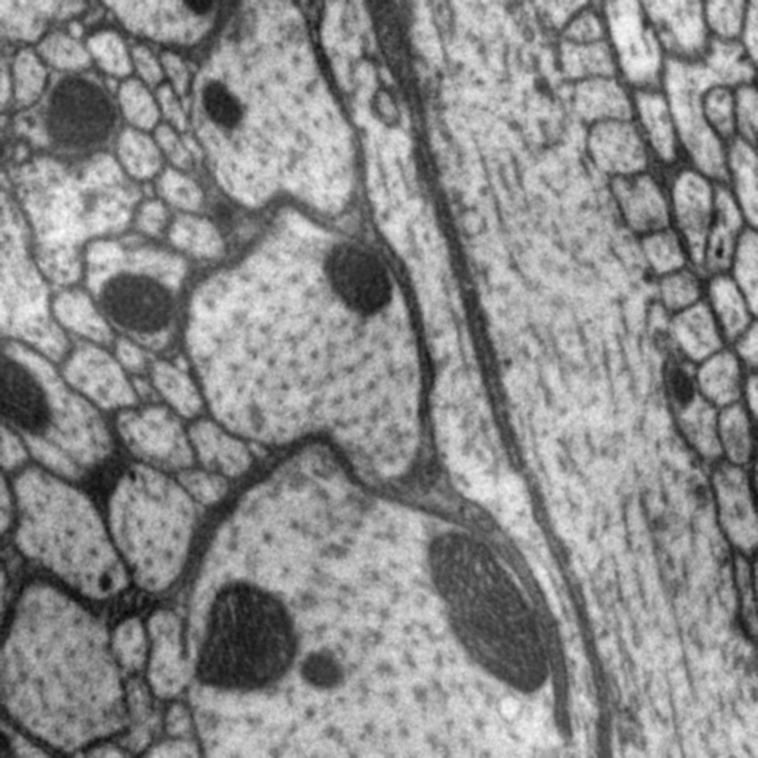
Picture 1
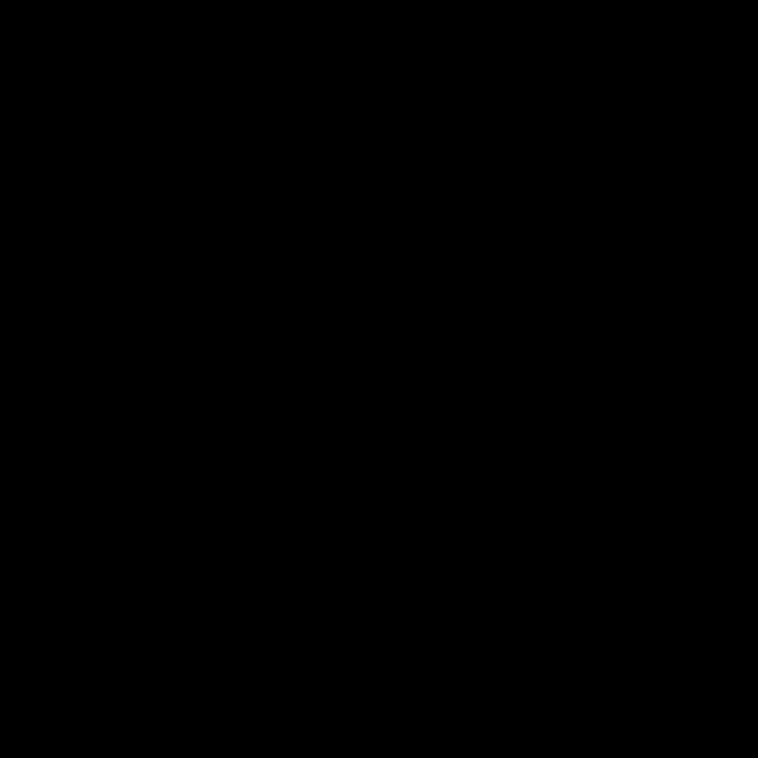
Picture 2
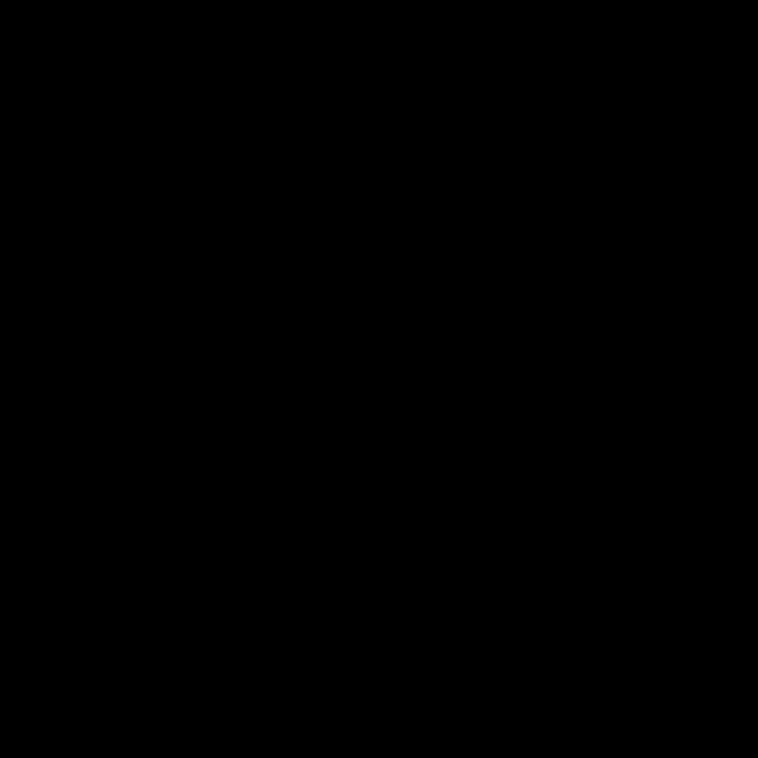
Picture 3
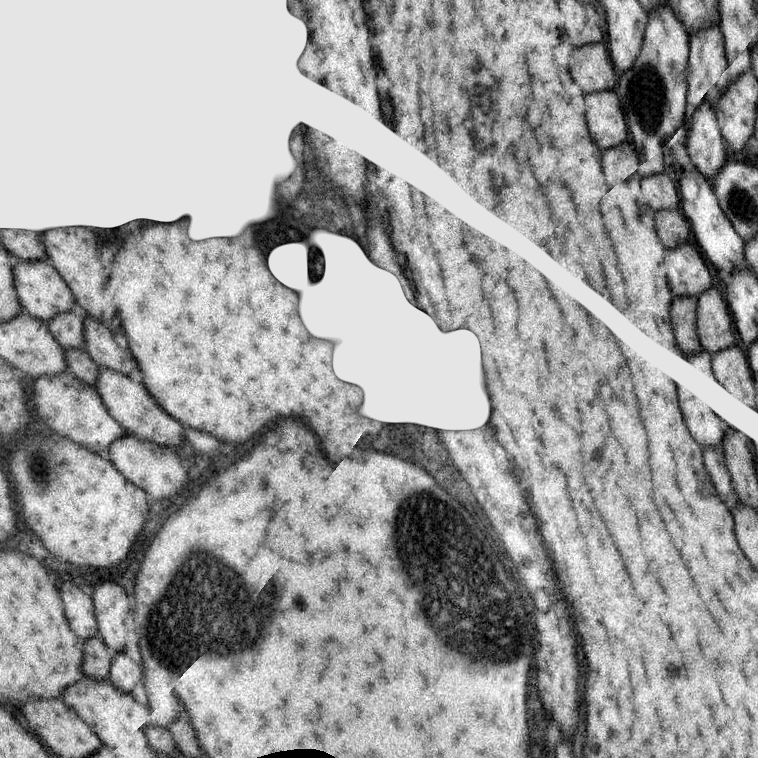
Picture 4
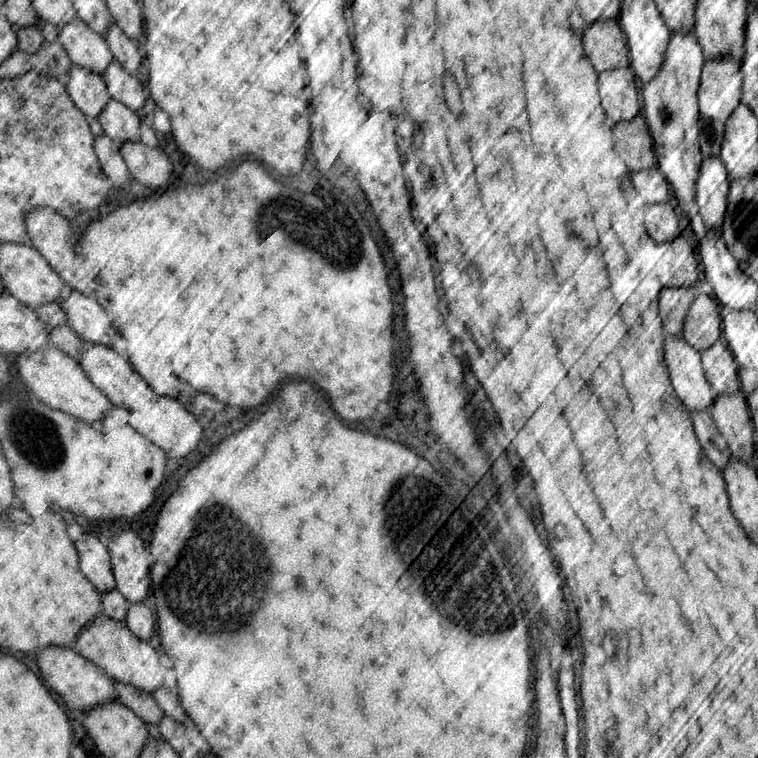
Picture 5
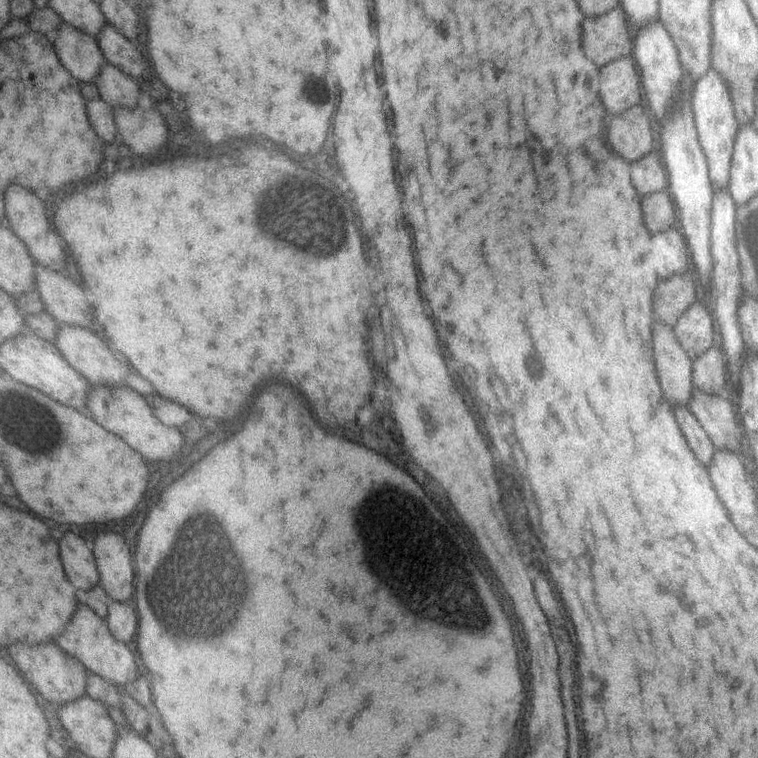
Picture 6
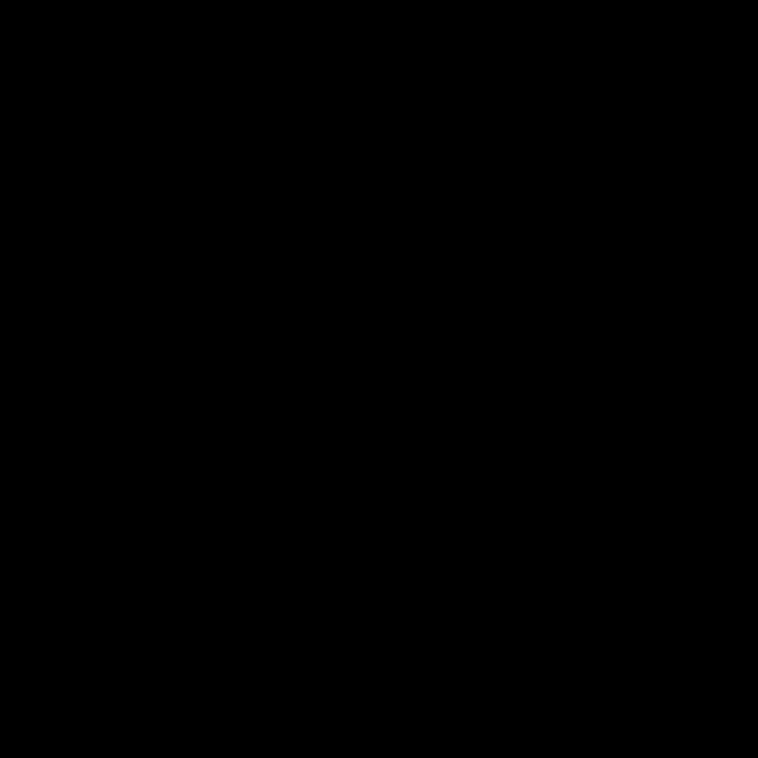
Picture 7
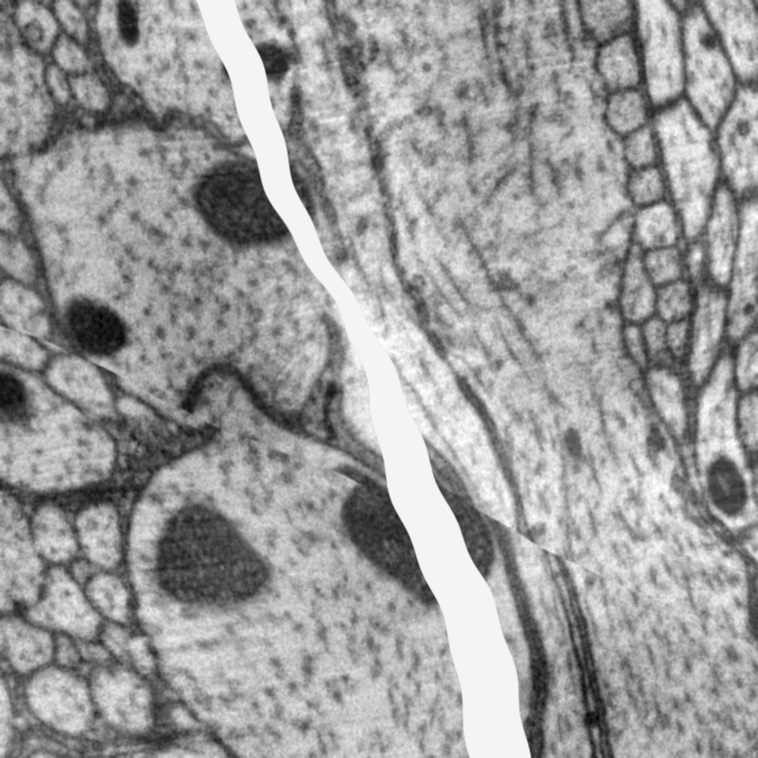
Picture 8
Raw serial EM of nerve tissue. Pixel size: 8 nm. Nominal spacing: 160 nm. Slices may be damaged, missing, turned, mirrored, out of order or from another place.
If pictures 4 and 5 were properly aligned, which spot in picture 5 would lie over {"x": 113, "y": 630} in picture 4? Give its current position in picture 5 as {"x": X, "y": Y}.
{"x": 141, "y": 598}

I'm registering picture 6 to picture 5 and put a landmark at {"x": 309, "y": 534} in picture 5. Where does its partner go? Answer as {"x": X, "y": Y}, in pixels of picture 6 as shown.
{"x": 293, "y": 558}

